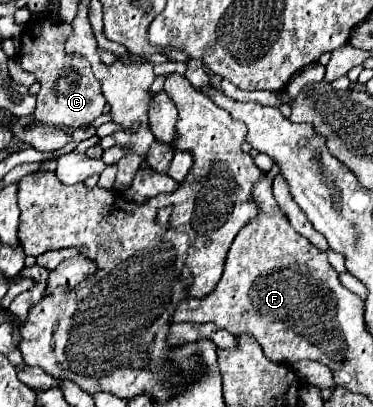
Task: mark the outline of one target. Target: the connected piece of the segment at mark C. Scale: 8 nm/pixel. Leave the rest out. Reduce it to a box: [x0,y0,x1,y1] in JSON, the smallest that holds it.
[18,17,106,129]

